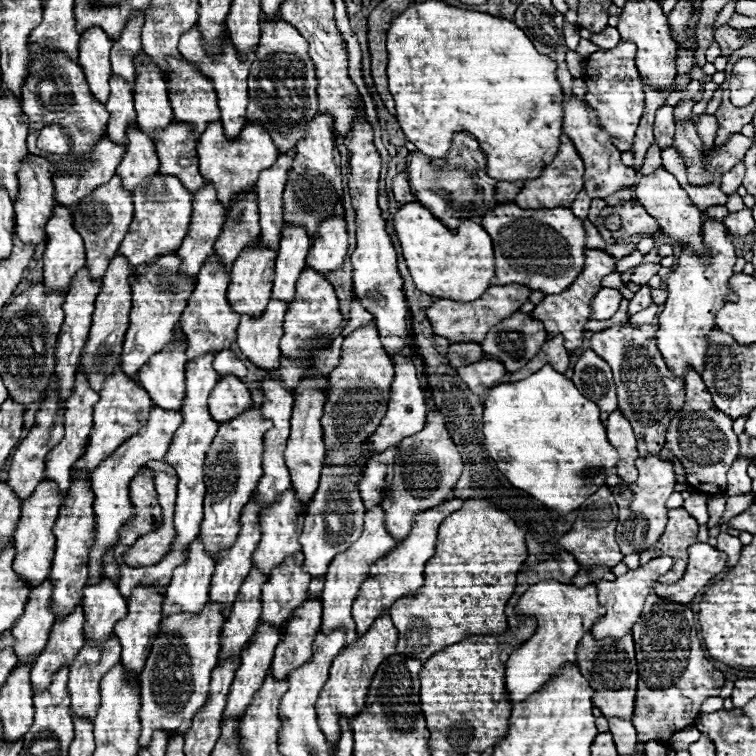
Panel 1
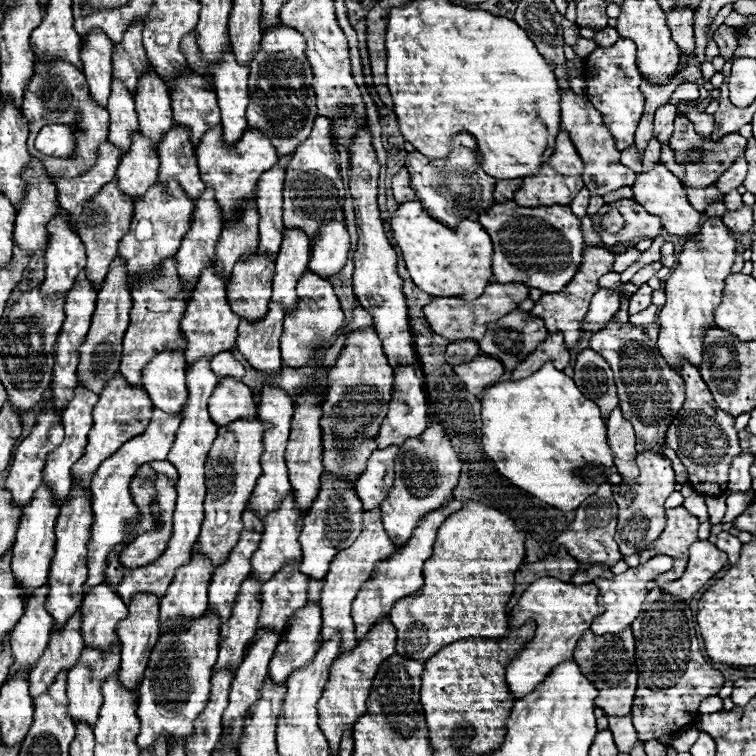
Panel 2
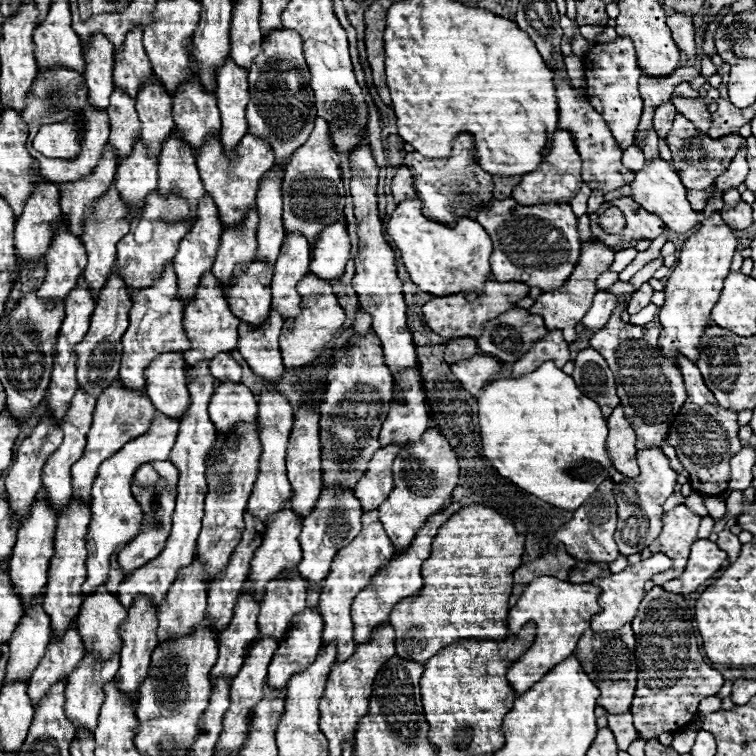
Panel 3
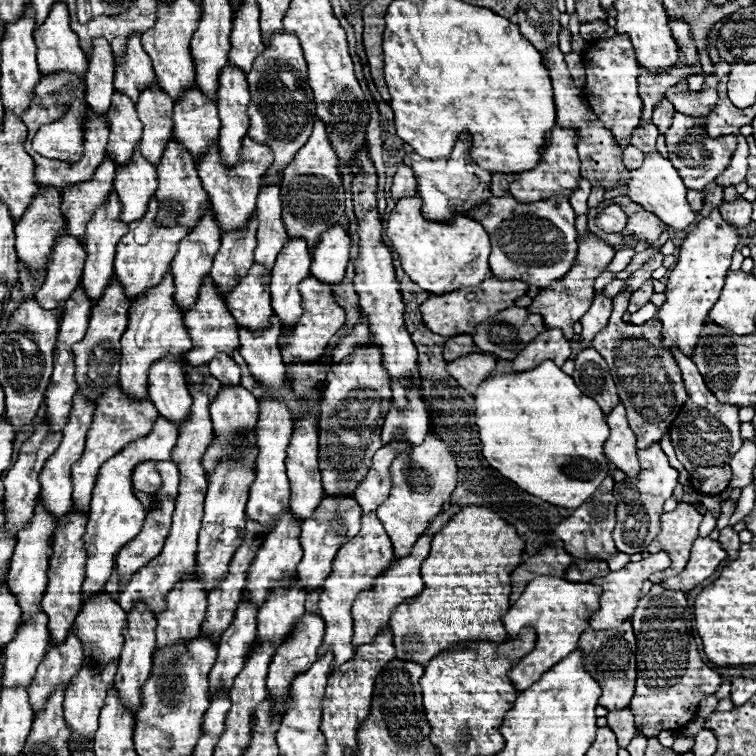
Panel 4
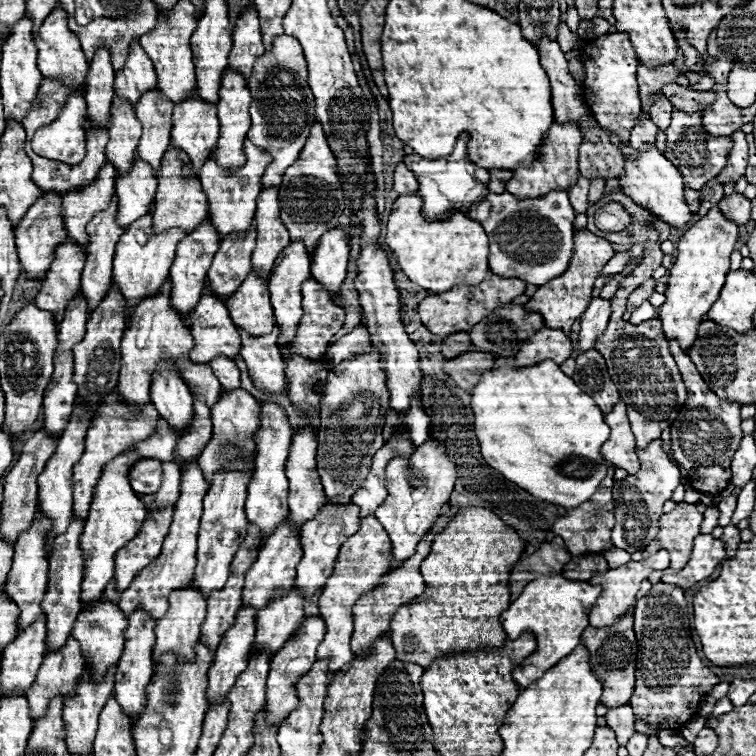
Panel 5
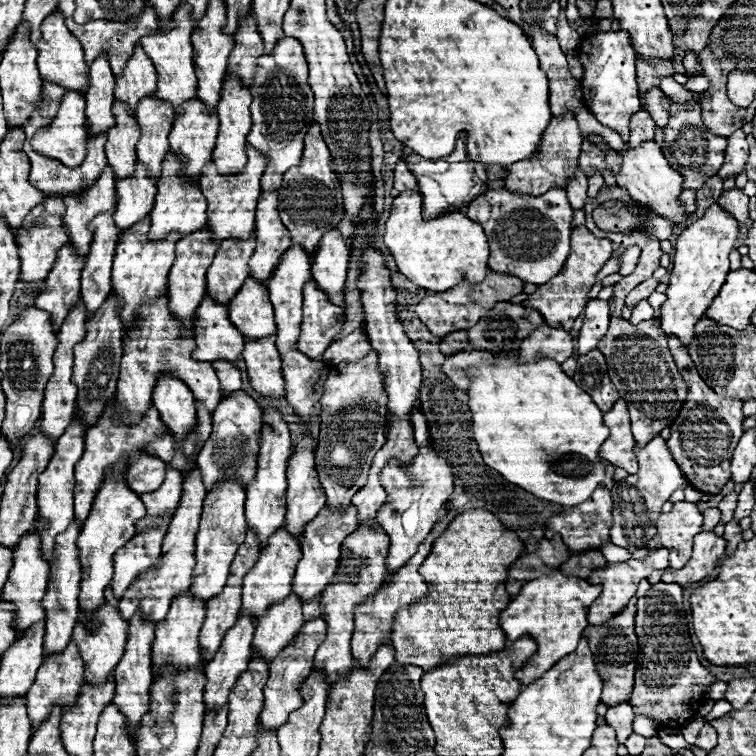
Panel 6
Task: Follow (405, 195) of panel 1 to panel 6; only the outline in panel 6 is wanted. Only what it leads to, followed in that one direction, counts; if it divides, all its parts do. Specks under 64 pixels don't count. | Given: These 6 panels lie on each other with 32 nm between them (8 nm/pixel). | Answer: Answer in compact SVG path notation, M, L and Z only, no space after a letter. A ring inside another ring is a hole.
M400 160L400 162L396 164L396 170L394 170L394 188L396 188L398 192L414 190L414 188L416 188L416 178L414 178L414 174L408 170L406 160Z

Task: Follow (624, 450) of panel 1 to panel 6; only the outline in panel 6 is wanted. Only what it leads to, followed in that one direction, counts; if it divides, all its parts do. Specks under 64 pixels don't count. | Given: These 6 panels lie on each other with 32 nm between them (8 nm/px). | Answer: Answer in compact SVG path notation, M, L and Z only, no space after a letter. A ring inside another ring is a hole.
M618 400L610 412L604 414L604 424L610 430L608 440L600 446L600 458L612 466L624 468L628 474L638 472L638 462L634 456L634 436L630 432L628 406L624 400Z

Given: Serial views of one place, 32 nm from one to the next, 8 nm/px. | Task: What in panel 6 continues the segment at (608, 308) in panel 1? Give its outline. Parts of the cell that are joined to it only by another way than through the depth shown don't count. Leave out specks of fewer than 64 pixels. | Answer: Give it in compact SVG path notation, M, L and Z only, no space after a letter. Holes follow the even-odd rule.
M590 300L586 304L586 318L584 318L584 324L582 324L580 336L578 336L580 356L594 350L596 344L606 336L608 320L610 320L610 310L604 300Z

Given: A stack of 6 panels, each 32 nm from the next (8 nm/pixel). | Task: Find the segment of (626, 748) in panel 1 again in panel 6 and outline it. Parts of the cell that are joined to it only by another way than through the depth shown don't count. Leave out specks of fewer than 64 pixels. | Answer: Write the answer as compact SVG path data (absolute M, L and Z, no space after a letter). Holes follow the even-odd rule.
M620 702L616 706L608 706L606 724L616 728L620 744L624 744L626 738L632 734L632 720L634 720L634 712L632 712L632 706L628 702Z

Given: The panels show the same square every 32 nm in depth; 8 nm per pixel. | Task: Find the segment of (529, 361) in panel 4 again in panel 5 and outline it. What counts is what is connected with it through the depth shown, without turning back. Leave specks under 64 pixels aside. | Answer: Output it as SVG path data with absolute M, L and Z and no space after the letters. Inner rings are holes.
M544 326L542 330L534 332L516 354L514 364L536 364L536 360L552 358L556 364L562 364L572 354L572 340L562 330L554 330Z

